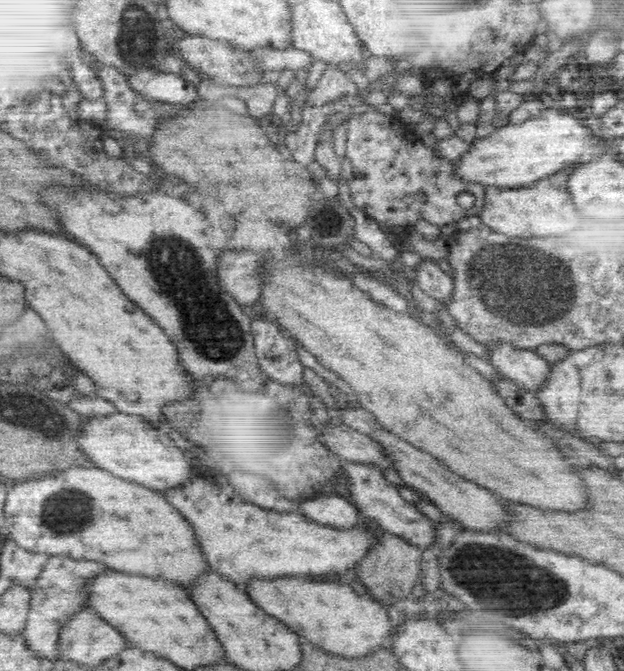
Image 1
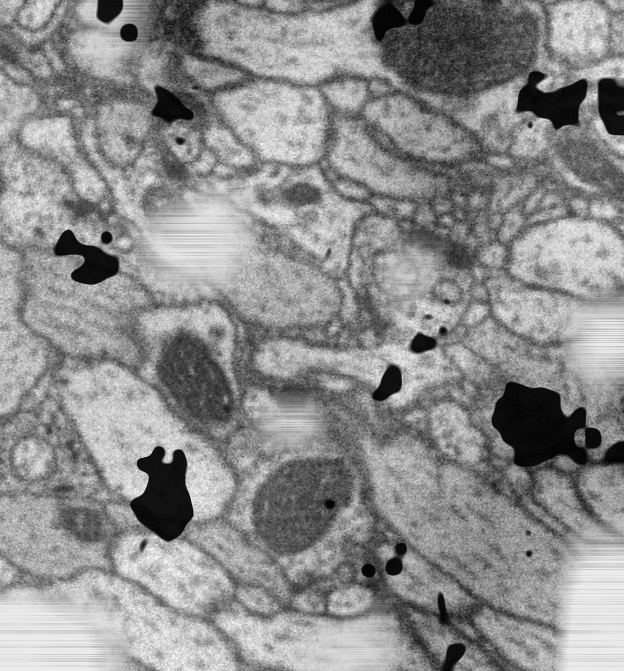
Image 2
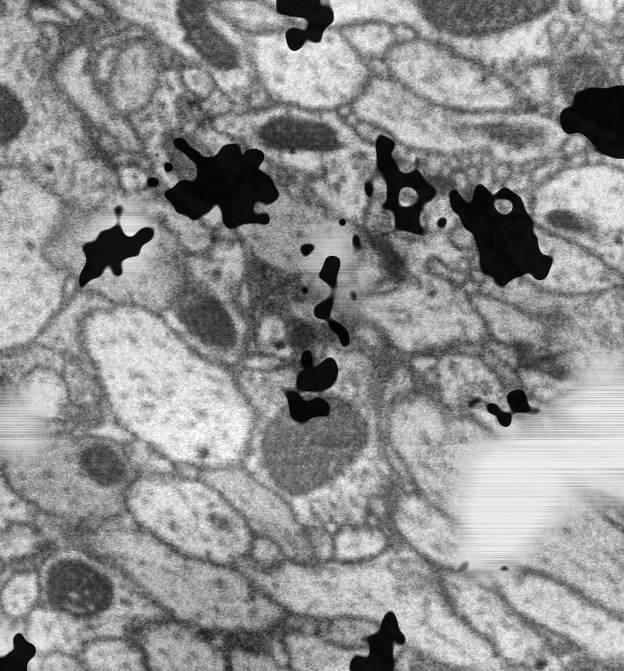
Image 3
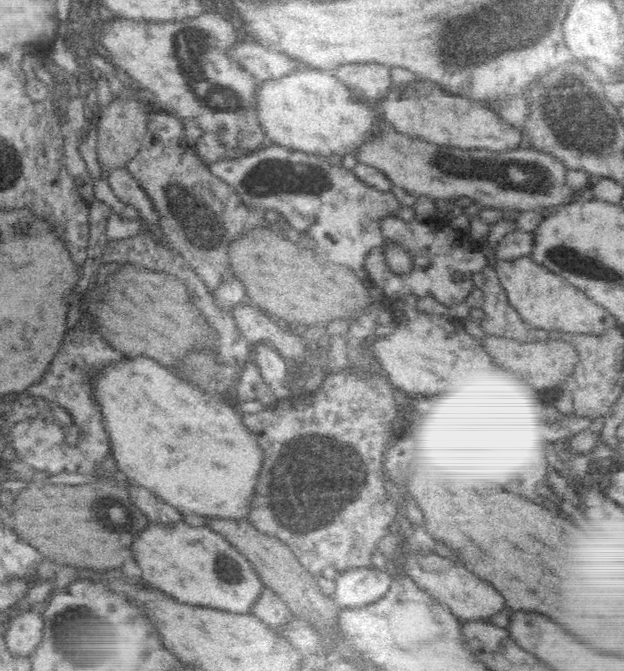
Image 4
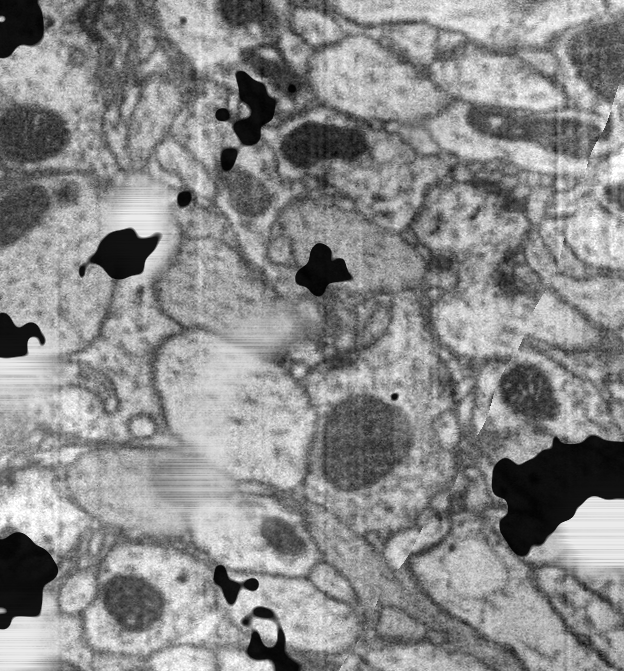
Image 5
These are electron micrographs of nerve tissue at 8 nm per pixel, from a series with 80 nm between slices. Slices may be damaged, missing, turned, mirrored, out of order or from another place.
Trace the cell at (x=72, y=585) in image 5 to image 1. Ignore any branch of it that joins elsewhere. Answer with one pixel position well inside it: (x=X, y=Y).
(x=10, y=613)

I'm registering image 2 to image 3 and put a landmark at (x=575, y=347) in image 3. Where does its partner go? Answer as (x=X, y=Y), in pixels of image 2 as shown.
(x=566, y=399)

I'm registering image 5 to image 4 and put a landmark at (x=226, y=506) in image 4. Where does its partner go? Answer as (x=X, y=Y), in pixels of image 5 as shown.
(x=271, y=469)

